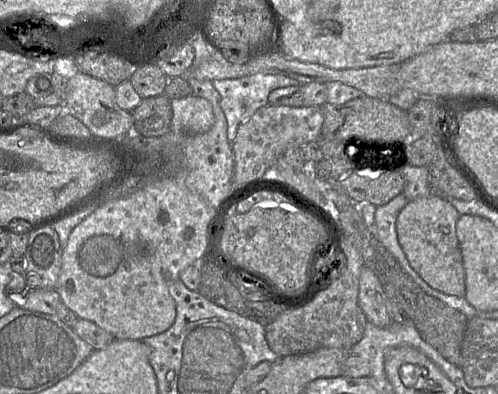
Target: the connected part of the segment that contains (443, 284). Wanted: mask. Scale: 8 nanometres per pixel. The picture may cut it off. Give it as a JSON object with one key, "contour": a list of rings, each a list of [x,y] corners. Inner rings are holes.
{"contour":[[[429,195],[410,200],[405,205],[397,217],[396,230],[411,267],[430,287],[446,295],[465,297],[465,269],[456,236],[459,217],[448,199]]]}

